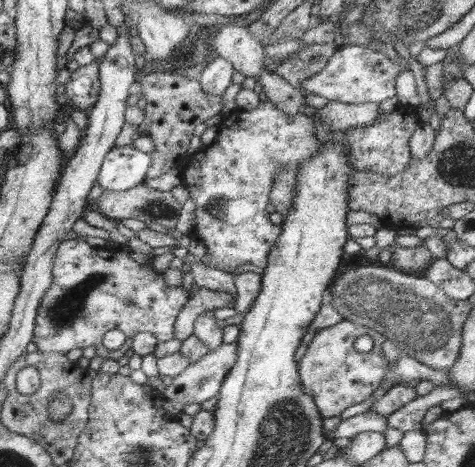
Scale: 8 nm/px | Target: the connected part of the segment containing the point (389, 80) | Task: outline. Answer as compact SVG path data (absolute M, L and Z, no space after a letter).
M345 44L335 52L321 72L300 84L300 90L343 104L377 103L396 95L395 78L407 65L402 57L391 59L381 52L355 44Z

